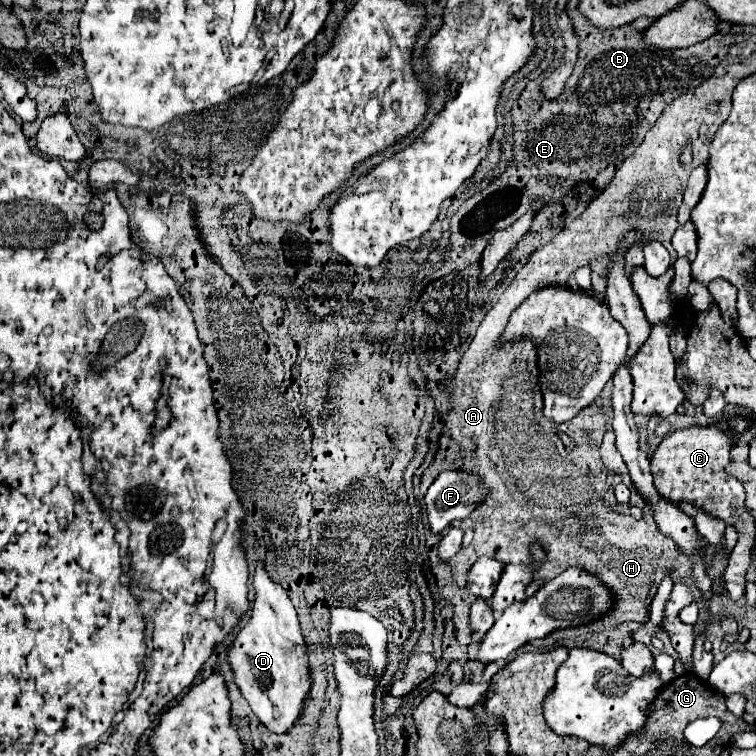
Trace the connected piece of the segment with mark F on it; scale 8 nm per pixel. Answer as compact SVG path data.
M461 470L441 472L441 474L437 476L437 480L429 486L429 492L427 492L427 496L425 496L431 530L433 530L435 534L439 534L439 532L443 532L453 520L467 518L475 508L479 508L479 506L487 500L487 494L489 494L489 492L491 492L491 488L485 488L485 486L483 486L483 480L481 480L477 474L461 472Z

